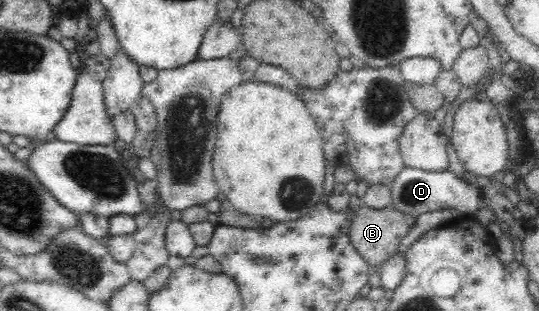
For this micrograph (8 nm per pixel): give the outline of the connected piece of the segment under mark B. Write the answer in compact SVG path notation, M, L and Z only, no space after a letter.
M355 205L355 216L349 231L350 244L373 270L378 269L397 253L398 244L415 226L415 222L416 219L413 216L397 212L392 205L384 210Z

